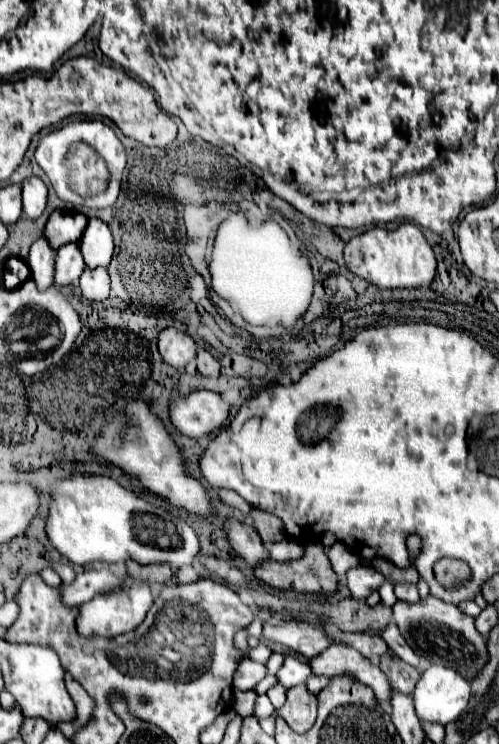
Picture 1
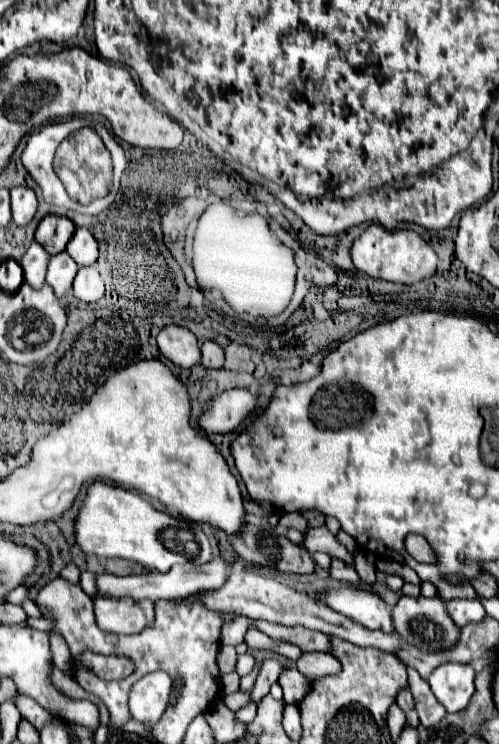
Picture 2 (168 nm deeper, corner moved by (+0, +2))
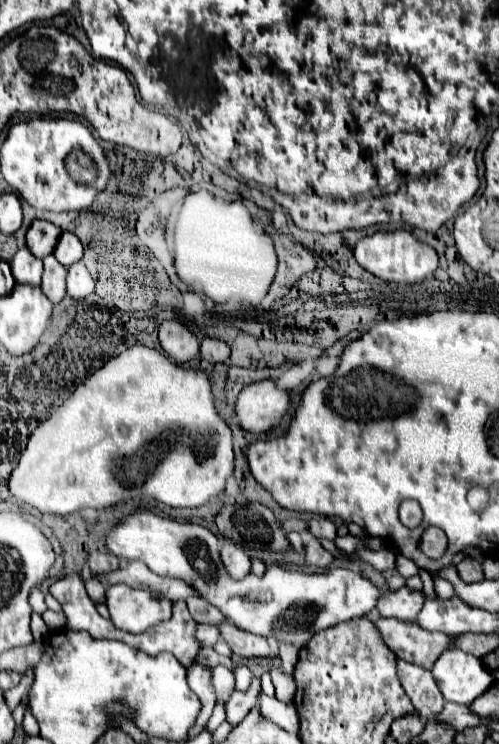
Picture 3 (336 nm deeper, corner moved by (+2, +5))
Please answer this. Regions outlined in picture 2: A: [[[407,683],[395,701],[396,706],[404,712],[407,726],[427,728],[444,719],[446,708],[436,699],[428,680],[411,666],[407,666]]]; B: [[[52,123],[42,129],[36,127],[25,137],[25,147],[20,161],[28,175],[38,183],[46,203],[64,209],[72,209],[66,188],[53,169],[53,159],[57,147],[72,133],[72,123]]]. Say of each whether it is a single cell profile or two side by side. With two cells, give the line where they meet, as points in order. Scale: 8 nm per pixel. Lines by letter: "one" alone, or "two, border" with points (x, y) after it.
A: two, border (407, 685), (414, 706), (420, 726)
B: one

